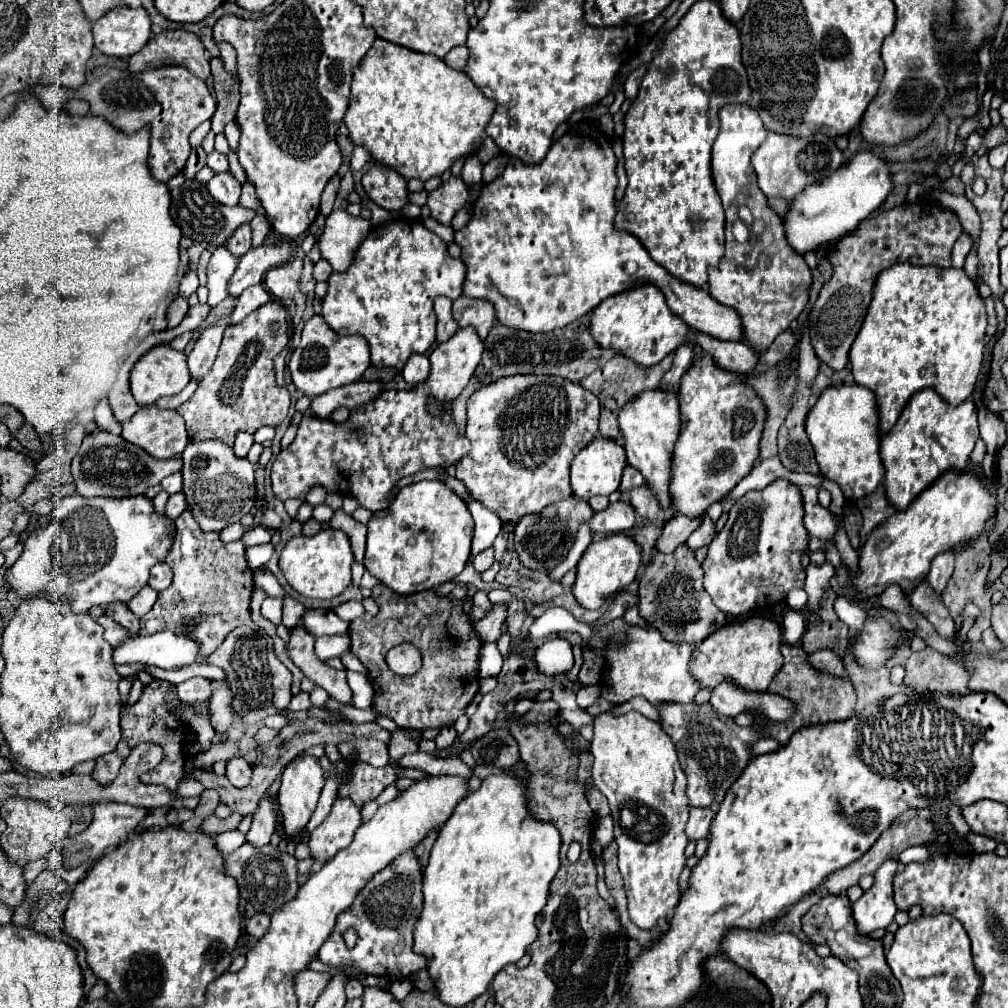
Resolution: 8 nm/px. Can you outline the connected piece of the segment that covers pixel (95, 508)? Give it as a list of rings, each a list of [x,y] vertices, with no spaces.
[[[144,495],[136,497],[64,497],[58,501],[56,511],[52,513],[52,521],[46,527],[34,529],[24,541],[24,551],[18,561],[6,571],[6,579],[10,587],[20,597],[30,597],[36,593],[46,593],[50,597],[74,599],[72,609],[76,613],[88,611],[94,605],[108,605],[114,601],[128,603],[150,577],[150,569],[156,563],[162,563],[166,553],[170,553],[170,543],[174,543],[174,519],[158,515],[154,511],[152,499]]]

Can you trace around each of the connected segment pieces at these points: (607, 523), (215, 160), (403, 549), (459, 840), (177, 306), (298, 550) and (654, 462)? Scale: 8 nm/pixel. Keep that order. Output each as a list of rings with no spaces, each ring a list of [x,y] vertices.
[[[622,499],[608,505],[604,511],[594,513],[594,517],[590,519],[590,527],[594,533],[622,533],[634,529],[634,525],[636,525],[634,507]]]
[[[212,151],[212,153],[208,153],[208,167],[210,167],[214,173],[228,171],[228,157],[226,157],[224,153]]]
[[[442,481],[406,485],[390,503],[368,521],[364,567],[392,591],[406,595],[440,587],[452,581],[468,563],[474,521],[464,499]]]
[[[504,773],[491,775],[482,781],[478,791],[470,793],[468,797],[464,797],[458,803],[458,809],[454,809],[454,813],[450,815],[450,821],[446,821],[446,825],[442,825],[440,831],[438,831],[438,839],[434,841],[430,861],[424,867],[424,889],[422,889],[424,891],[424,911],[422,911],[422,917],[420,917],[420,921],[418,921],[416,929],[414,929],[414,951],[424,953],[428,957],[430,977],[436,981],[436,991],[438,991],[440,999],[446,1005],[462,1007],[462,1005],[474,1001],[476,997],[480,997],[486,991],[488,983],[494,979],[494,975],[504,965],[516,963],[518,959],[522,959],[524,953],[526,953],[526,947],[536,939],[534,919],[544,909],[544,905],[548,903],[550,883],[552,883],[552,879],[554,879],[554,875],[556,875],[556,871],[560,867],[558,863],[560,863],[562,839],[560,839],[560,833],[558,833],[556,825],[534,819],[528,805],[530,805],[530,799],[528,799],[528,791],[524,789],[524,783]]]
[[[178,297],[178,299],[168,307],[168,327],[170,327],[170,329],[178,327],[178,323],[182,323],[186,311],[188,311],[188,301],[186,301],[184,297]]]
[[[322,529],[320,533],[306,537],[292,537],[280,553],[280,569],[290,583],[290,587],[304,597],[332,599],[340,595],[350,585],[350,565],[352,565],[352,549],[346,533],[336,529]]]
[[[660,389],[644,391],[640,393],[632,403],[626,405],[626,409],[620,411],[618,423],[624,437],[624,449],[628,457],[628,465],[638,469],[644,475],[646,485],[654,489],[654,495],[658,497],[658,503],[666,513],[674,513],[674,503],[670,501],[670,475],[672,475],[672,457],[674,457],[674,445],[678,441],[678,433],[682,427],[680,419],[680,405],[678,397],[674,393],[664,393]]]

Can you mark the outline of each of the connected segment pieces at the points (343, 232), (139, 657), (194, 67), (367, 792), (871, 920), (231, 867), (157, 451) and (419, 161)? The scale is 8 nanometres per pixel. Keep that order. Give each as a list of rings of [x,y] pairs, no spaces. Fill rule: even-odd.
[[[332,211],[326,219],[326,233],[320,237],[322,257],[334,271],[342,273],[350,267],[354,253],[370,229],[370,221],[352,217],[346,211]]]
[[[160,631],[154,635],[136,635],[114,647],[114,663],[146,663],[164,671],[176,671],[206,663],[200,657],[198,643],[184,633]]]
[[[170,29],[154,35],[128,63],[128,69],[134,73],[162,65],[184,65],[200,79],[208,79],[210,75],[208,55],[200,37],[184,29]]]
[[[364,761],[352,763],[348,767],[348,773],[350,773],[350,785],[342,787],[340,795],[352,797],[358,807],[374,799],[376,795],[380,795],[380,791],[396,779],[396,771],[390,765],[372,767],[370,763],[364,763]]]
[[[888,859],[876,873],[874,885],[852,905],[856,929],[860,935],[868,937],[872,931],[886,929],[896,915],[894,903],[894,875],[898,861]]]
[[[244,843],[242,847],[238,847],[234,853],[230,853],[226,857],[226,869],[232,877],[236,877],[240,897],[244,901],[252,903],[256,911],[268,913],[268,915],[272,915],[274,911],[278,911],[282,905],[290,903],[296,897],[296,893],[300,889],[296,863],[298,863],[298,859],[294,855],[280,851],[278,847],[258,849],[250,843]],[[260,851],[266,851],[266,855],[262,855]]]
[[[156,405],[142,407],[130,421],[124,421],[122,437],[156,459],[178,457],[190,441],[182,417],[176,411],[160,409]]]
[[[376,39],[364,61],[354,69],[350,107],[344,115],[344,123],[350,131],[350,139],[358,145],[366,145],[376,161],[384,161],[386,167],[398,171],[406,179],[428,181],[448,171],[454,161],[472,155],[486,137],[486,125],[494,113],[494,101],[466,77],[464,71],[456,71],[444,63],[444,59],[398,47],[386,39]]]

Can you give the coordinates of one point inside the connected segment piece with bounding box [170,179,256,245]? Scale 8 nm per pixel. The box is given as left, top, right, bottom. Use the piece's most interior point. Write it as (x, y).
(200, 217)

